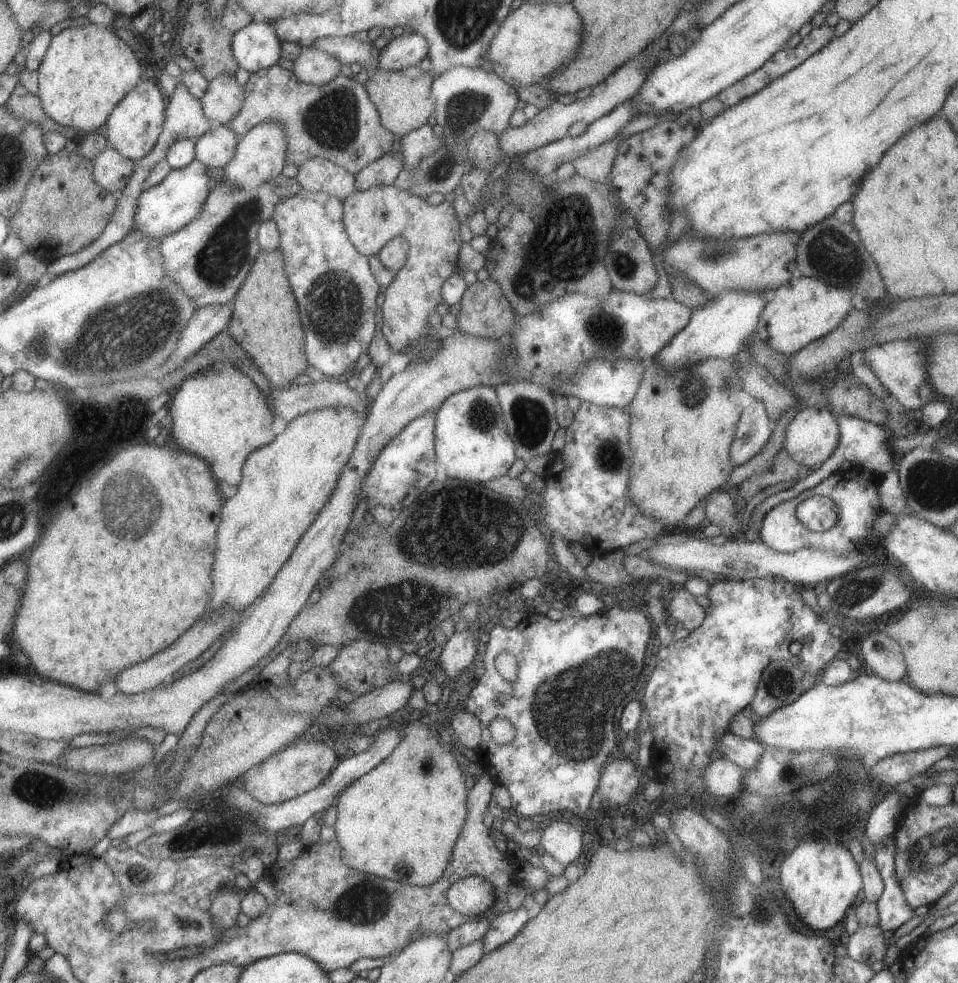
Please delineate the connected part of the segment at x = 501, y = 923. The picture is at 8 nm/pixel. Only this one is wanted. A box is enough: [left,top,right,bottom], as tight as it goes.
[481,904,529,954]

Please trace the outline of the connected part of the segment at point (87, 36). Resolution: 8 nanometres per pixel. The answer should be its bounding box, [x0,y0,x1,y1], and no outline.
[35,23,141,135]

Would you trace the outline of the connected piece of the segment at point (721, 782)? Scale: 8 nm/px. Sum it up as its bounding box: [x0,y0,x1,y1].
[702,757,743,798]

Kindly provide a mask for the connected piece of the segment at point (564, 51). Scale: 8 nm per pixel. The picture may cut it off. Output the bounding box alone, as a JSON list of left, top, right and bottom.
[486,2,581,88]

